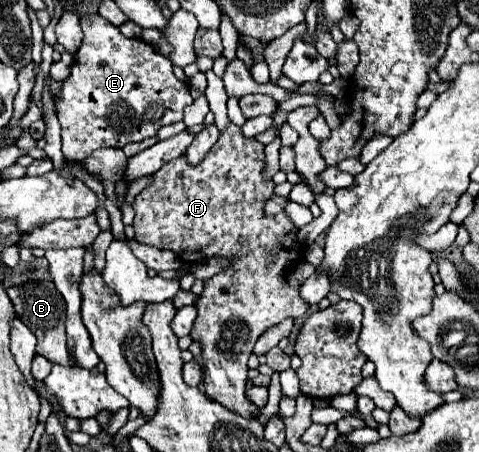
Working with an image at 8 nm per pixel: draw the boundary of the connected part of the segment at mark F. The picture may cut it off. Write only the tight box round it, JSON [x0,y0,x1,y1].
[135,125,309,419]

